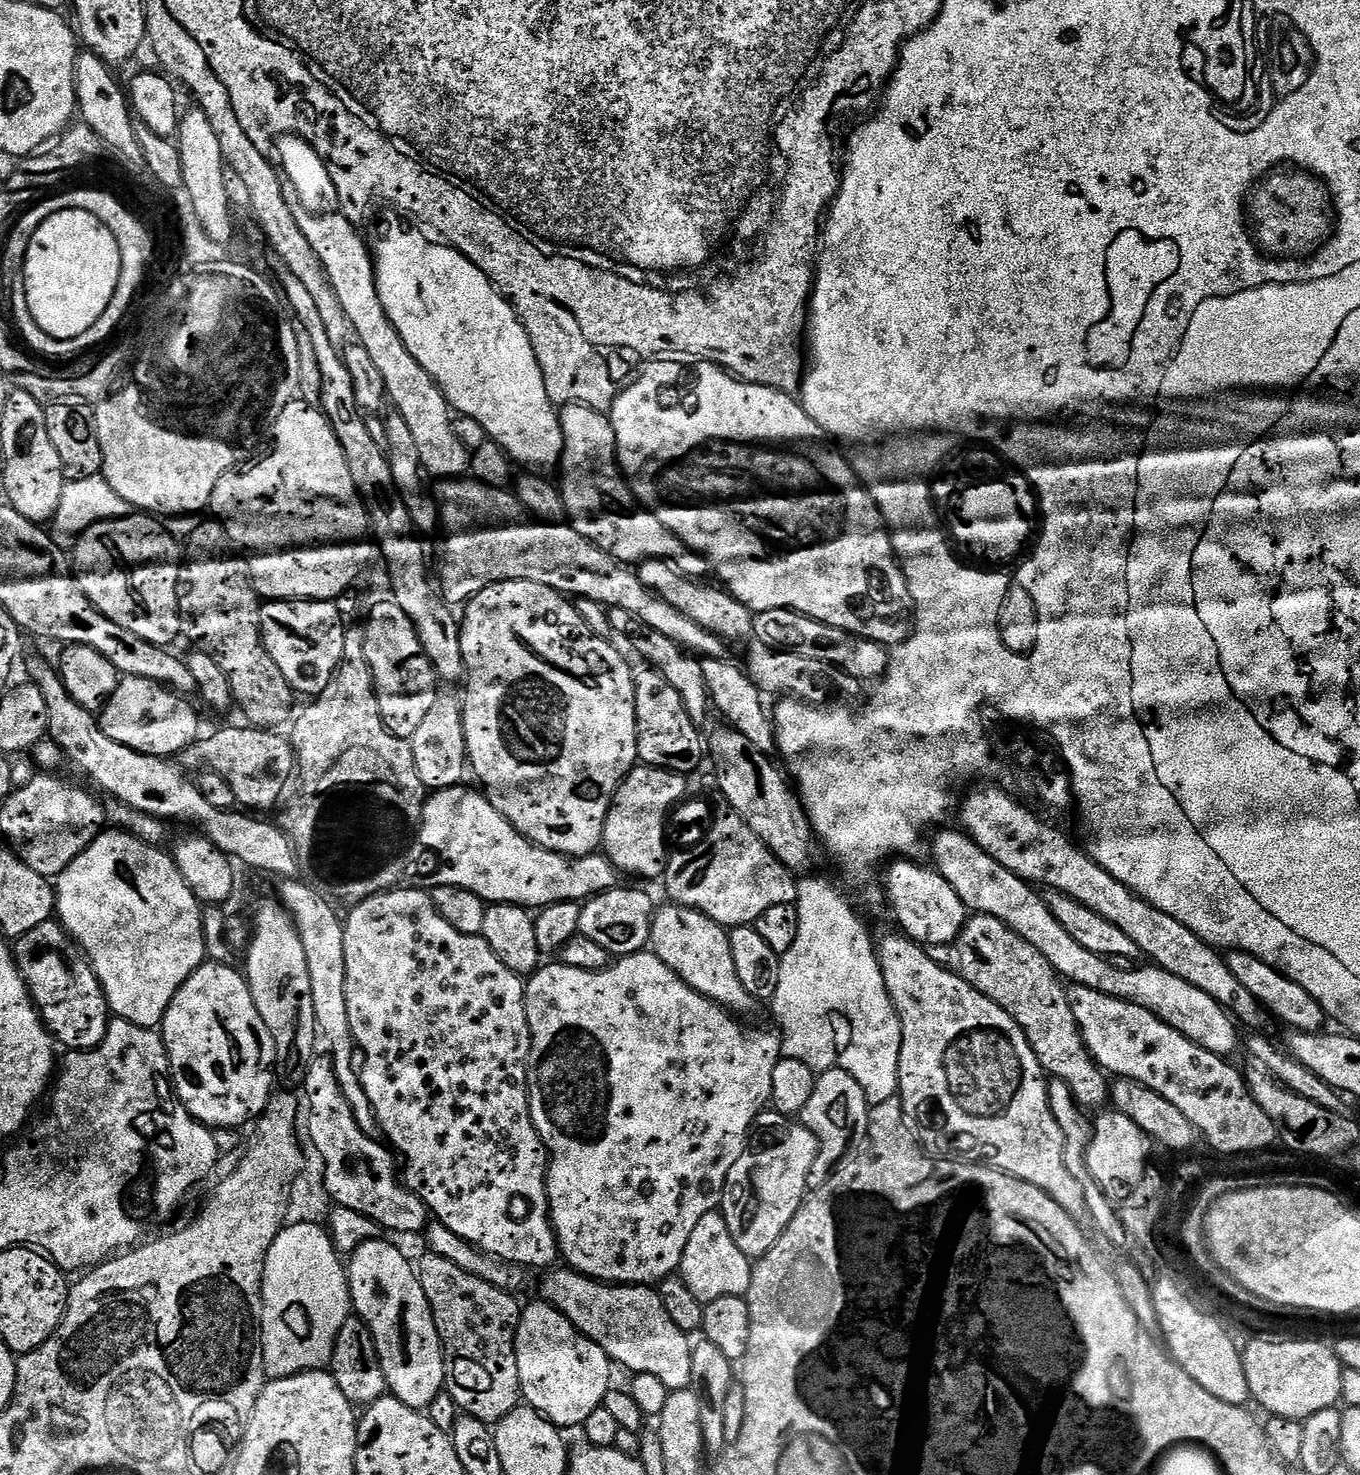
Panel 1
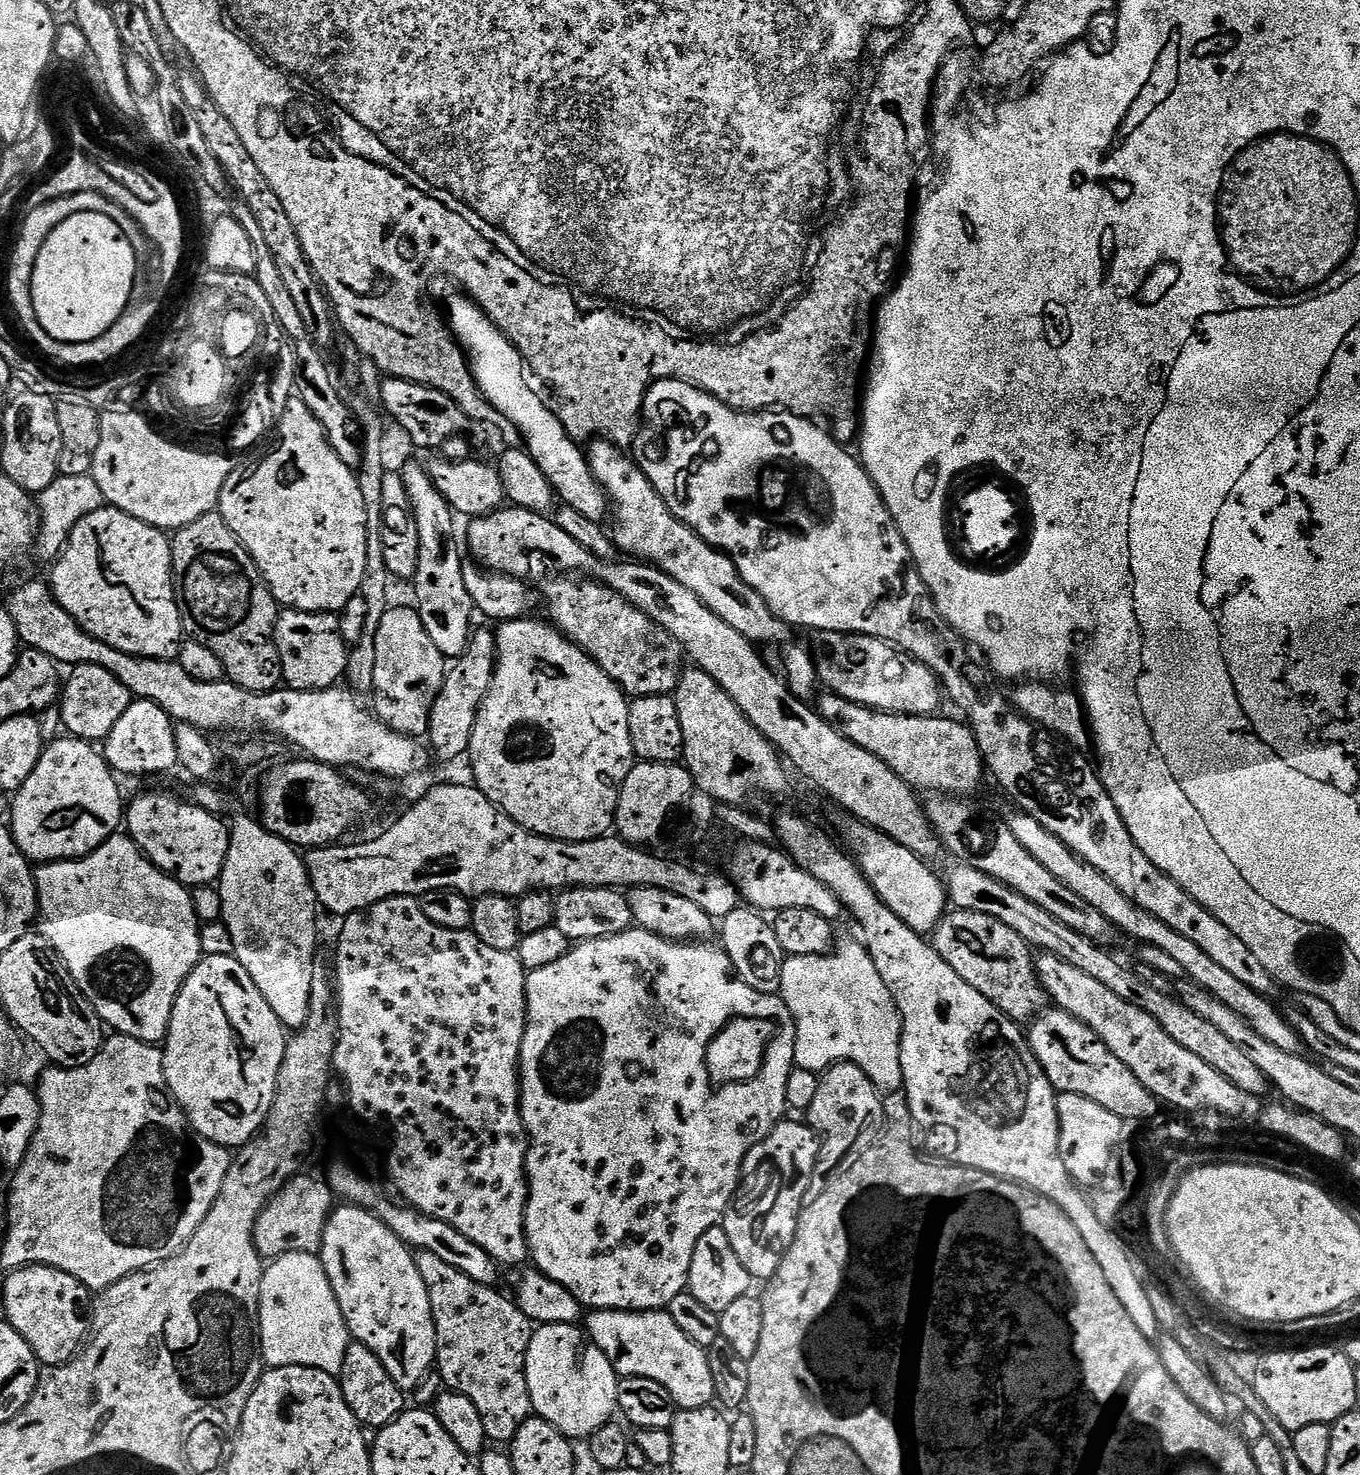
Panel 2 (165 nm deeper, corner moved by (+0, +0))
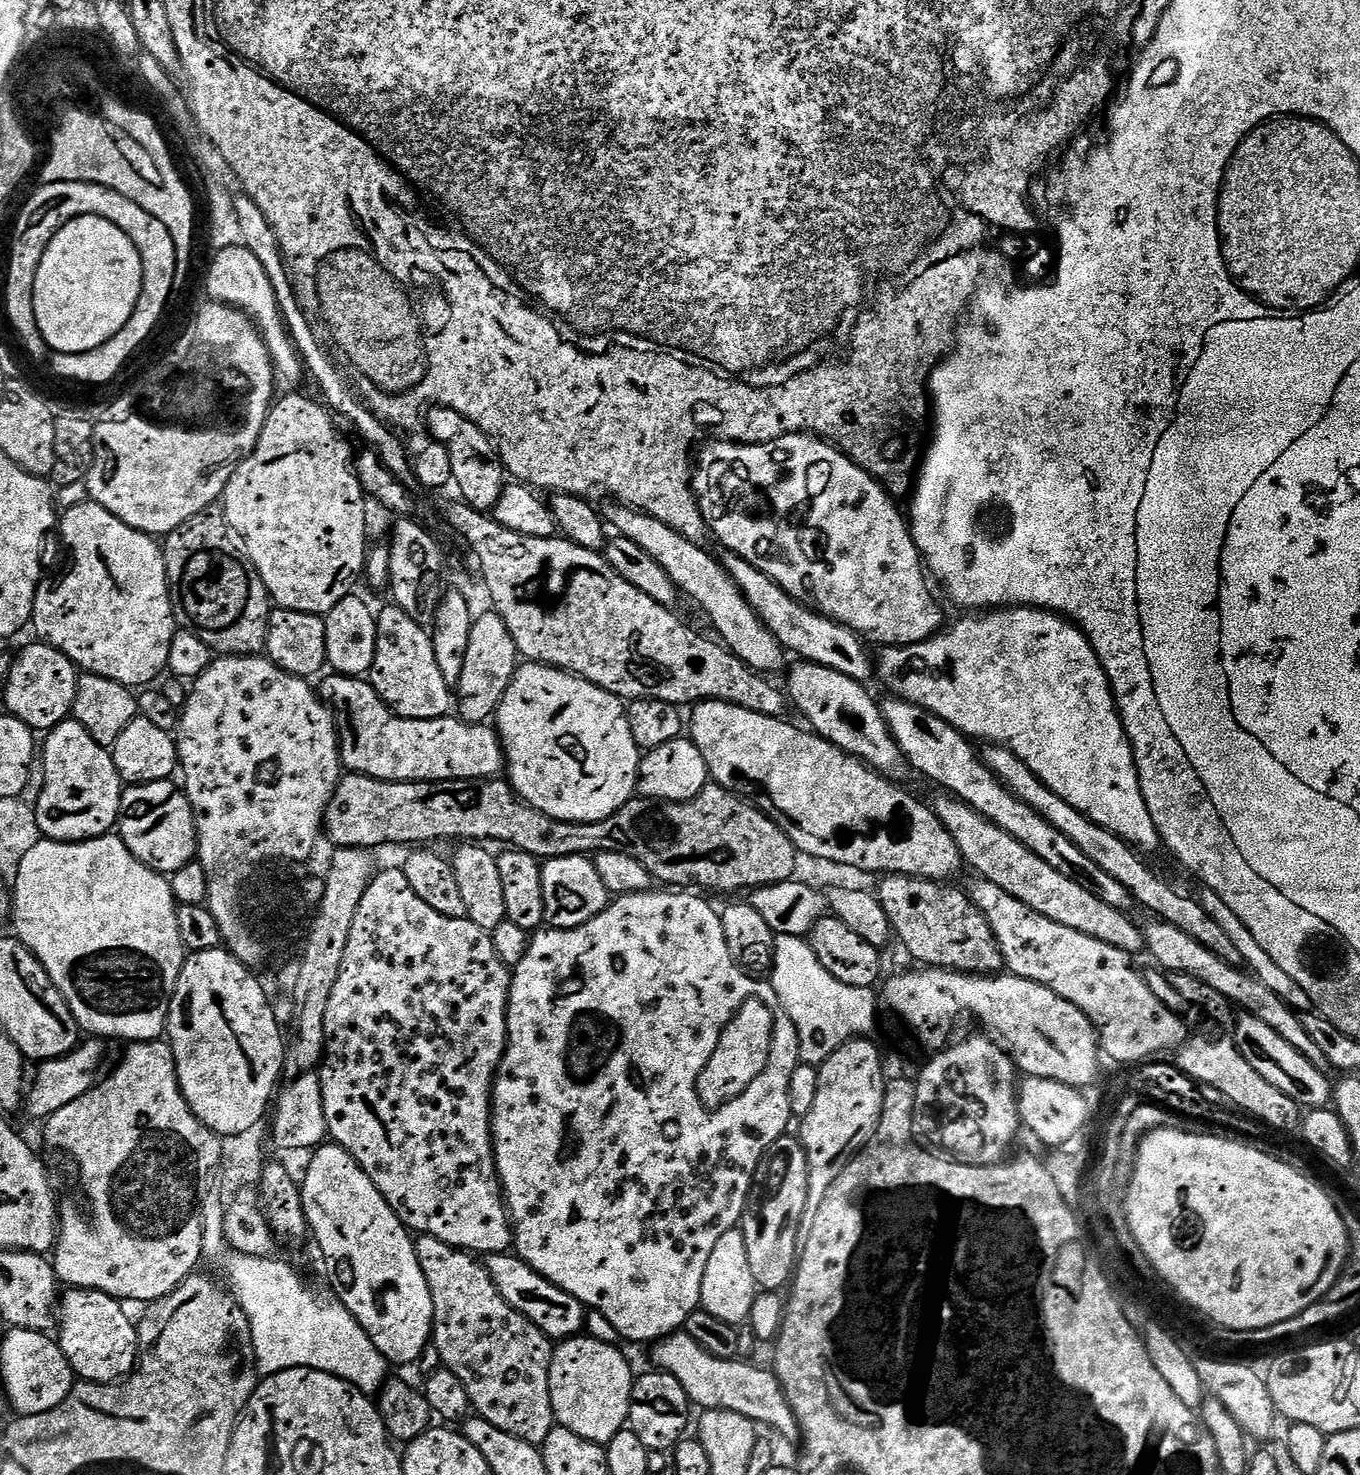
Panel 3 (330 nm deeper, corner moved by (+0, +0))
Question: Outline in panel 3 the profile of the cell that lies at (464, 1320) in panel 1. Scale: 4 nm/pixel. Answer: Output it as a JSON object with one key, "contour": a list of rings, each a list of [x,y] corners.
{"contour":[[[417,1235],[414,1243],[418,1254],[418,1266],[422,1266],[422,1274],[426,1278],[426,1286],[430,1286],[430,1298],[434,1302],[431,1343],[434,1345],[434,1352],[436,1348],[437,1354],[440,1355],[439,1363],[443,1367],[449,1368],[462,1382],[462,1386],[468,1395],[468,1403],[474,1409],[475,1415],[482,1417],[486,1422],[490,1422],[490,1426],[498,1426],[498,1430],[502,1430],[514,1438],[525,1440],[537,1446],[543,1444],[546,1434],[550,1434],[550,1430],[554,1426],[552,1403],[550,1402],[550,1378],[548,1377],[554,1351],[553,1341],[549,1340],[545,1332],[538,1330],[538,1326],[534,1326],[534,1322],[530,1322],[525,1316],[518,1314],[518,1310],[514,1310],[514,1306],[506,1303],[502,1298],[502,1294],[498,1294],[487,1267],[481,1261],[479,1264],[476,1261],[479,1259],[473,1253],[466,1252],[462,1248],[451,1248],[446,1242],[442,1242],[433,1236]]]}

